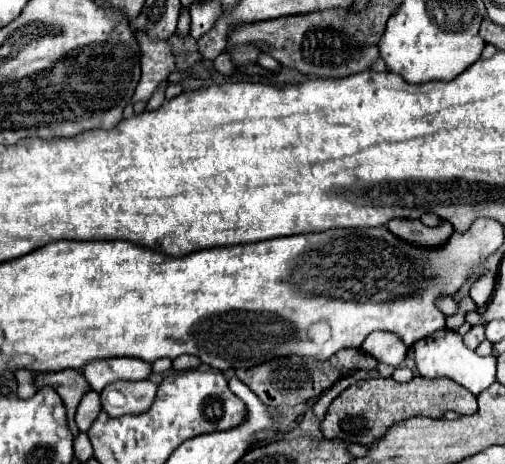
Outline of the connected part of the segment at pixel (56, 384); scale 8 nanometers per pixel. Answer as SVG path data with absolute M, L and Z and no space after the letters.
M61 370L61 372L49 372L49 374L39 374L37 376L37 386L45 388L51 386L65 402L67 408L67 418L71 424L71 432L77 436L79 430L75 426L75 408L81 402L83 394L89 392L89 382L85 380L81 370Z

